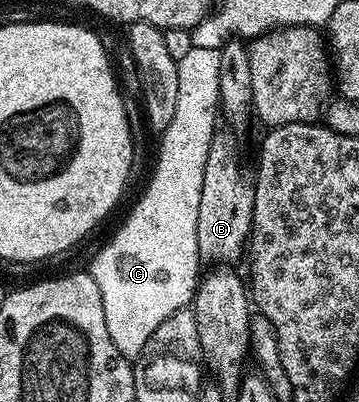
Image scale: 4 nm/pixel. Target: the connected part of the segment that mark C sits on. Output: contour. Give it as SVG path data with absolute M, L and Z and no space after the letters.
M191 48L189 50L189 54L185 54L185 58L181 58L178 61L179 65L177 66L177 106L173 110L173 122L169 122L169 126L161 134L160 140L163 141L161 141L159 144L159 161L157 161L155 164L155 173L152 174L151 181L148 182L147 189L145 189L143 192L143 197L141 197L140 200L132 206L131 213L129 213L127 216L127 221L125 221L124 224L121 225L120 228L112 234L111 241L109 241L108 244L105 245L104 248L96 254L95 261L93 261L91 265L89 265L91 277L97 282L97 290L101 290L101 306L105 306L105 326L109 326L109 338L113 338L113 346L117 346L117 350L121 350L121 354L128 358L139 357L139 355L141 354L141 350L145 346L145 342L149 342L149 338L153 338L153 330L157 330L157 326L161 326L161 322L165 322L165 318L169 318L169 314L173 314L177 310L188 307L188 305L190 305L192 301L194 301L195 287L198 286L201 279L201 271L199 272L199 268L201 269L201 261L199 258L199 251L197 250L197 205L201 203L201 178L205 178L205 158L209 158L209 146L213 142L213 138L215 137L215 133L217 131L217 125L215 125L215 112L217 116L217 109L220 107L219 75L221 74L221 51L218 48L214 48L213 50Z

